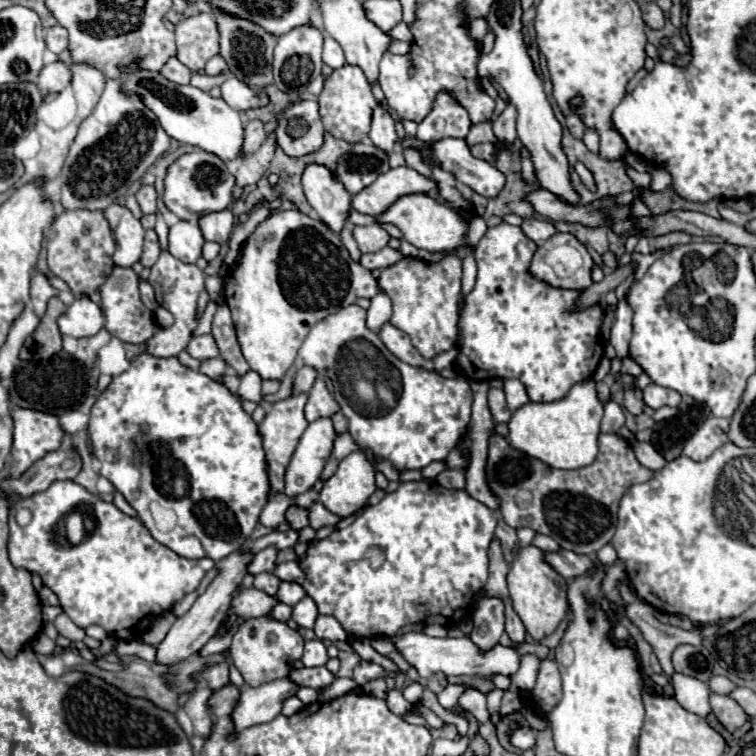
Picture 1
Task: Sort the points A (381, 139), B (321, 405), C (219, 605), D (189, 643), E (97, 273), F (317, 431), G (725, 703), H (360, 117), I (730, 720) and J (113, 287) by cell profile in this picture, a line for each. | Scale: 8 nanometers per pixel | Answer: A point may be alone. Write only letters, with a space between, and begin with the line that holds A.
A
B
C D
E
F
G I
H
J

